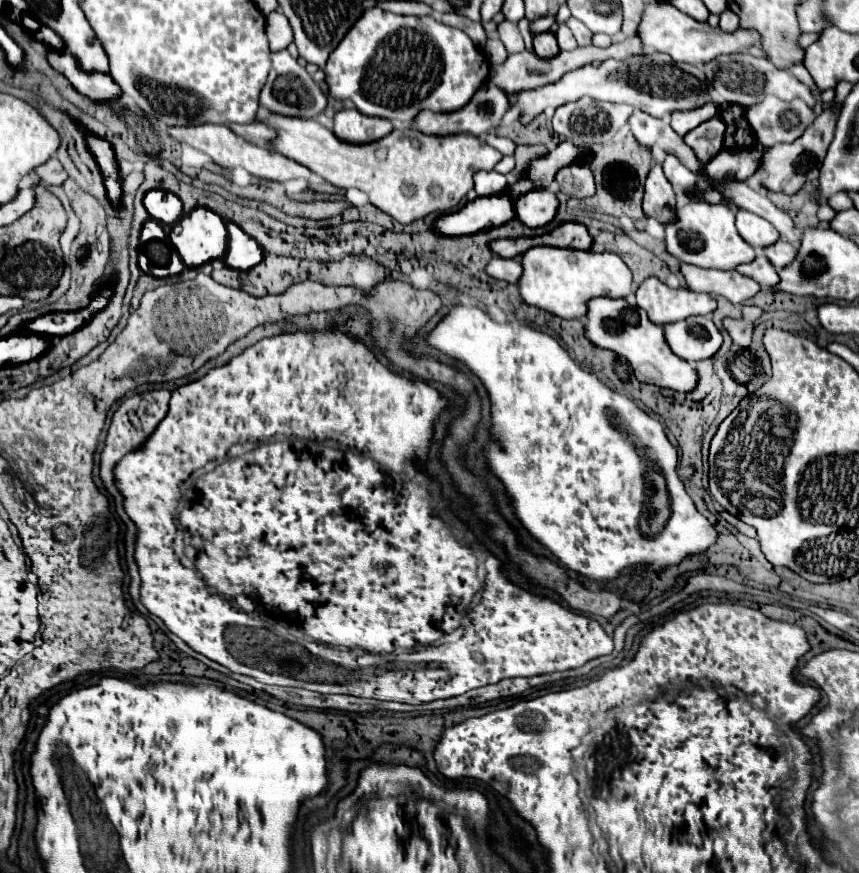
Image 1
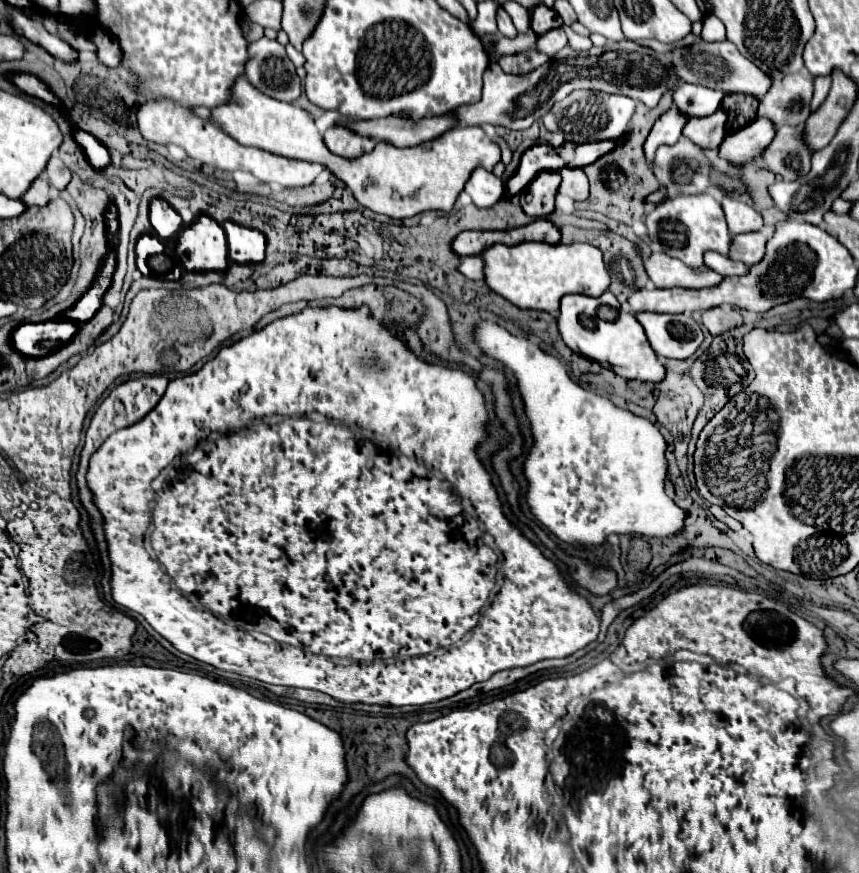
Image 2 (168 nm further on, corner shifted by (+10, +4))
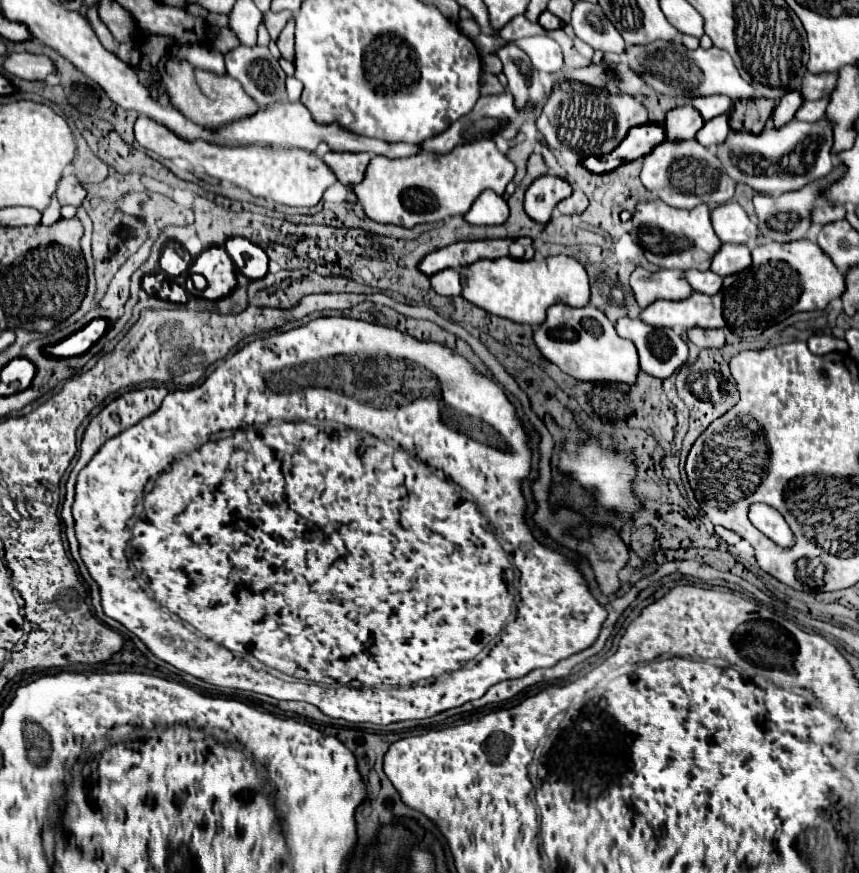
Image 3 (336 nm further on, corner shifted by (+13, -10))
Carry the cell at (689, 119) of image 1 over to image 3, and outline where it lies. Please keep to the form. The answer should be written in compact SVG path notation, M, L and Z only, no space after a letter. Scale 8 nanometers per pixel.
M715 95L715 97L695 97L691 99L691 105L699 111L699 115L709 121L717 115L723 115L731 109L731 99L727 99L725 95Z

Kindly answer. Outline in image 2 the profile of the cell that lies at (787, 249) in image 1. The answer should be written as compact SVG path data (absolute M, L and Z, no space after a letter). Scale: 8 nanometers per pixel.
M742 233L732 237L728 257L732 261L742 261L744 265L750 267L764 257L764 249L766 249L766 237L762 233Z

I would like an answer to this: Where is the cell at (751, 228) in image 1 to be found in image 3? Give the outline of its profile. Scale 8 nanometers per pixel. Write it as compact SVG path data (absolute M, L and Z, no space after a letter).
M723 203L711 211L711 223L723 243L751 245L759 237L757 225L751 223L739 203Z

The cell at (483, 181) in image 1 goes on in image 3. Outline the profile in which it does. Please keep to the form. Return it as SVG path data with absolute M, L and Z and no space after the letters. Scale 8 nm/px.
M487 189L475 199L471 209L465 213L465 219L471 225L499 225L505 223L507 215L509 215L507 201Z

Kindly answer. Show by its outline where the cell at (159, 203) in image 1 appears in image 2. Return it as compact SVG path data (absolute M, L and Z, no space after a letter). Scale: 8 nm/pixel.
M164 199L152 201L150 223L162 241L172 241L172 237L176 237L178 231L182 231L182 227L184 227L182 217L178 217L178 213Z

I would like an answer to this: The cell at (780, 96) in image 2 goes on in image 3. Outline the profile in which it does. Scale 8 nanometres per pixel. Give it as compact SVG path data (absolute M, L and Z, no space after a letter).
M805 73L803 81L801 81L801 87L797 91L801 93L803 101L819 99L819 97L829 95L833 91L835 79L837 79L837 73L835 75L811 75L811 73Z

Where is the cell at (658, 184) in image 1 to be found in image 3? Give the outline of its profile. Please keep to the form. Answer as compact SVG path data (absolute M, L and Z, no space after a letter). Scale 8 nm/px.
M679 107L671 109L665 117L665 139L667 141L687 141L697 135L703 127L703 117L697 115L693 107Z

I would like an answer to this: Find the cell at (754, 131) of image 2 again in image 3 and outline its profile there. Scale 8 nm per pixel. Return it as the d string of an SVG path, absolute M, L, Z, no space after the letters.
M793 91L793 93L787 93L785 97L781 97L781 101L775 105L773 109L773 127L783 127L787 125L793 117L795 117L795 111L801 107L801 99L799 99L799 93Z

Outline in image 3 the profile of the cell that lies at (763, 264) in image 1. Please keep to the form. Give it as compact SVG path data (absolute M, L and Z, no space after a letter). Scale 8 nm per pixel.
M687 271L685 273L691 287L695 287L697 293L707 293L707 295L715 295L723 289L723 279L719 275L715 275L713 271Z

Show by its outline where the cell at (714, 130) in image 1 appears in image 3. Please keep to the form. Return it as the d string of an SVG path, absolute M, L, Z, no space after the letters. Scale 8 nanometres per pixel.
M719 115L719 119L711 119L707 121L701 131L695 135L697 143L703 147L719 147L725 137L729 133L729 123L727 123L727 115Z

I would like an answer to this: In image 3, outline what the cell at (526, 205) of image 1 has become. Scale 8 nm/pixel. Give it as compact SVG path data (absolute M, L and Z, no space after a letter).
M537 177L525 193L525 213L529 219L545 225L557 203L571 195L571 185L559 177Z

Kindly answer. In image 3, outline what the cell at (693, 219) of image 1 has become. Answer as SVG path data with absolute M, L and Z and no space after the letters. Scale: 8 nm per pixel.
M649 199L637 205L631 221L633 221L633 233L637 235L637 243L643 247L649 263L661 269L707 271L721 245L719 237L711 227L709 215L711 211L707 205L699 205L693 209L675 209L667 207L667 203L659 199Z

